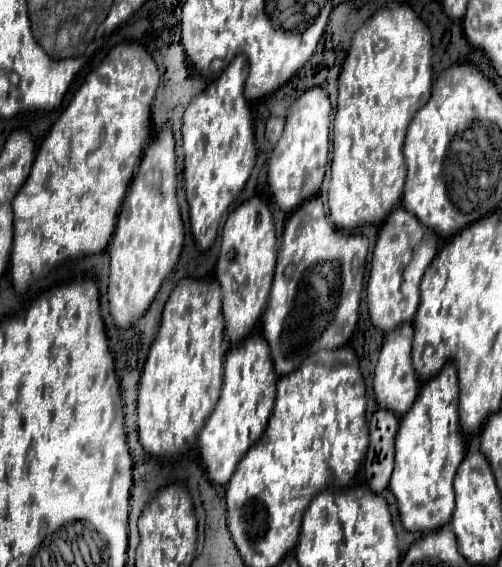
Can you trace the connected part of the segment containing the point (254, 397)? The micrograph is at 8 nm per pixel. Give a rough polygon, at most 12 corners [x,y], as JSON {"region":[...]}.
{"region":[[251,335],[227,353],[198,437],[211,485],[229,483],[265,431],[277,377]]}

